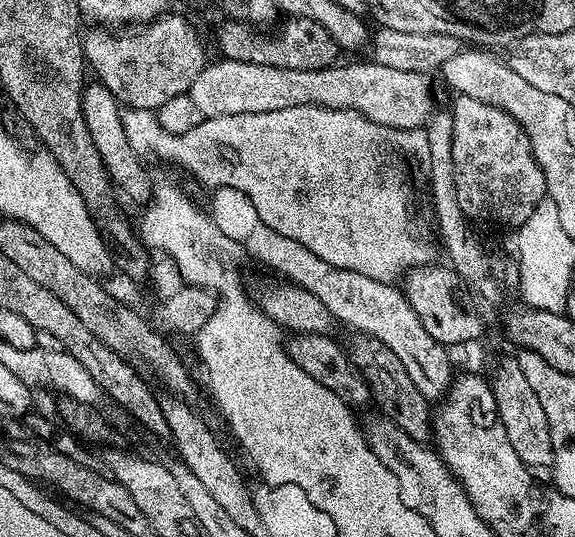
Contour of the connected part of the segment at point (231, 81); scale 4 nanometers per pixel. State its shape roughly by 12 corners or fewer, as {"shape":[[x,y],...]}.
{"shape":[[372,60],[288,70],[210,61],[155,111],[182,134],[299,104],[420,130],[426,75]]}

